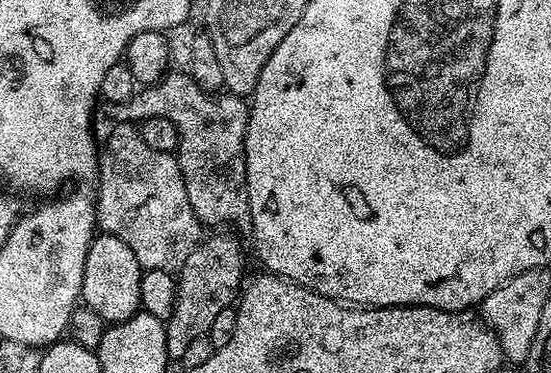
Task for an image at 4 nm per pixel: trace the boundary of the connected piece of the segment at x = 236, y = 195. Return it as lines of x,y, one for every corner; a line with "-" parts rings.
168,71
156,84
140,87
133,98
110,105
106,109
110,123
135,124
154,116
169,118
179,135
177,159
185,178
185,194
189,194
189,206
193,206
200,225
244,223
251,211
247,201
247,159
243,157
251,117
248,101
242,96
201,90
190,72
175,71

